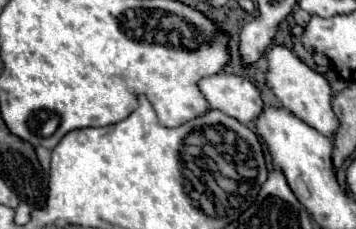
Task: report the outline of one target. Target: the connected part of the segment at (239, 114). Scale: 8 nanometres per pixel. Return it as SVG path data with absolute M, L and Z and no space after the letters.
M218 72L214 76L204 76L198 82L210 108L216 108L242 124L252 122L264 108L258 88L244 76L230 72Z

